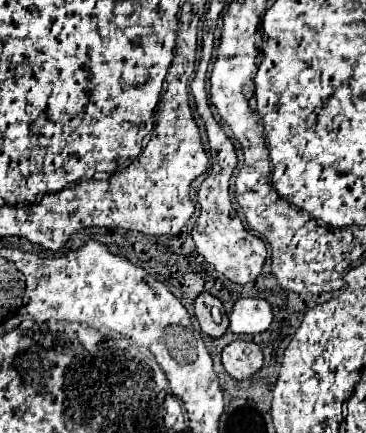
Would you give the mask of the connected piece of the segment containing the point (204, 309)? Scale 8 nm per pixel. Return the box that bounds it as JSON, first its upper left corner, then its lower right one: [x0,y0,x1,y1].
[195,292,227,338]

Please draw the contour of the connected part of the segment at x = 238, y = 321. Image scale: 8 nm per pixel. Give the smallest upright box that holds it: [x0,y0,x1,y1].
[229,298,273,334]

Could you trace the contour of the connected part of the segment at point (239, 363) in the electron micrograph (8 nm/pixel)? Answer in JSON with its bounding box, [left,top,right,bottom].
[221,340,263,380]

